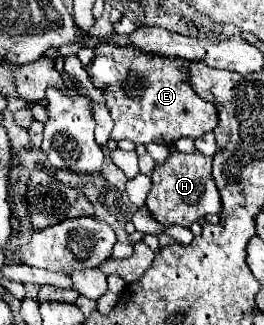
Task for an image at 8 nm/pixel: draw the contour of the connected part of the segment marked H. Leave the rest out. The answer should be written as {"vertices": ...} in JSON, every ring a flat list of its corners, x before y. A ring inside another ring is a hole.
{"vertices":[[198,149,194,153,172,151,168,159,158,163,152,171,152,189,146,197,146,207,158,223,184,227,202,221,210,213,220,213,222,203,212,179,212,157,200,153]]}

